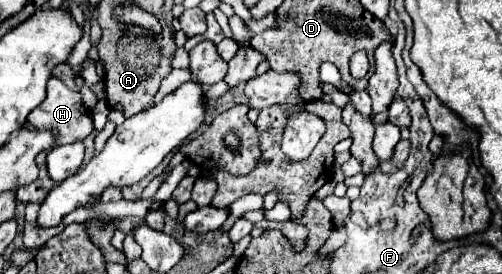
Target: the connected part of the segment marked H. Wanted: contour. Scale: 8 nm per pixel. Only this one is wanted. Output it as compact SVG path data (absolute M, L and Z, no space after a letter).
M58 78L48 82L46 100L28 114L28 124L36 130L48 130L56 138L56 144L84 140L94 130L80 94L64 86Z

